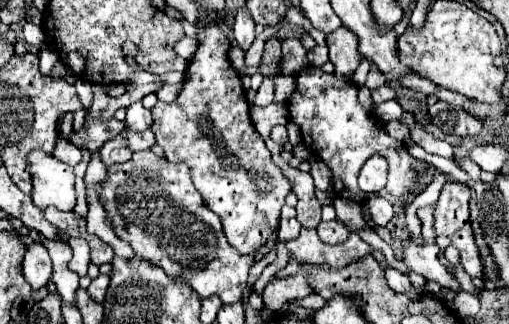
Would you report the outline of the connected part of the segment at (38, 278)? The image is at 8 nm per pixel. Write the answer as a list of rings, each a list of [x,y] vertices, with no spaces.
[[[34,243],[32,247],[26,249],[22,269],[24,269],[26,281],[32,285],[32,293],[26,299],[26,303],[32,305],[34,295],[50,281],[50,275],[52,275],[52,261],[50,261],[48,251],[46,251],[46,247],[42,243]]]

